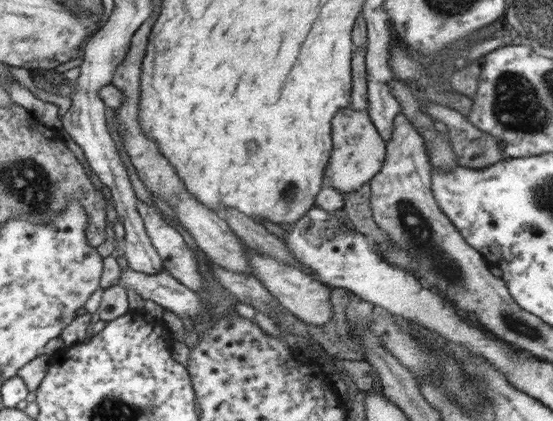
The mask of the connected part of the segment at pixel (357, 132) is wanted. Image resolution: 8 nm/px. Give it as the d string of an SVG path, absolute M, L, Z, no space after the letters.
M352 105L340 109L331 125L332 150L325 169L326 186L341 194L355 192L381 171L387 154L386 141L379 135L368 112L357 111Z

